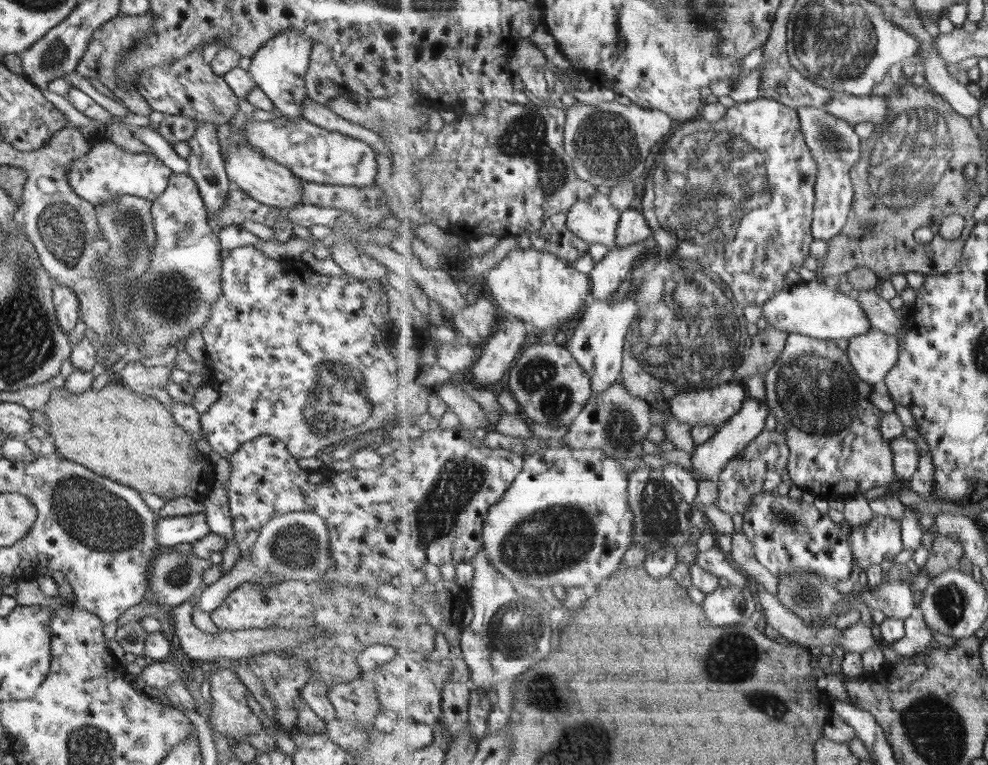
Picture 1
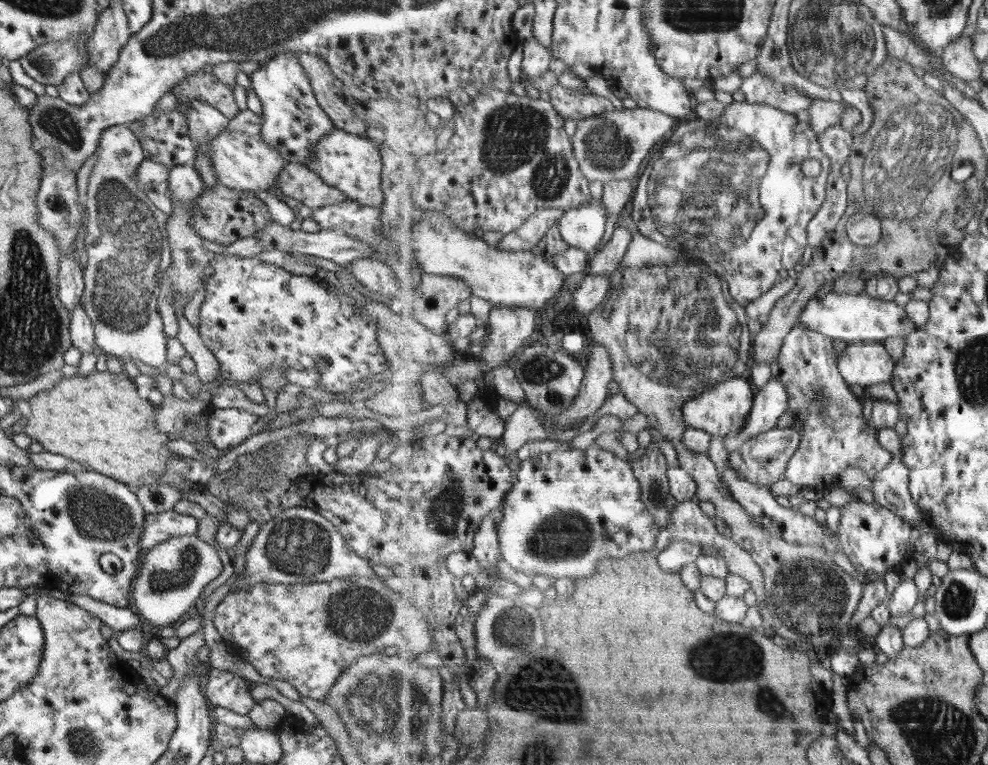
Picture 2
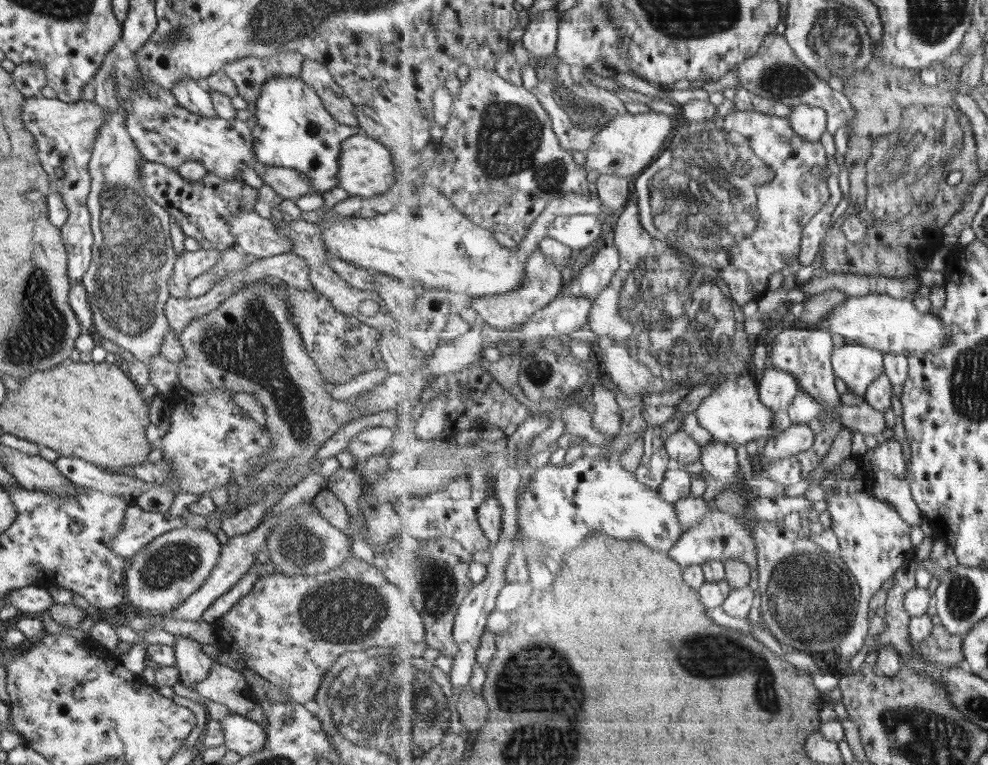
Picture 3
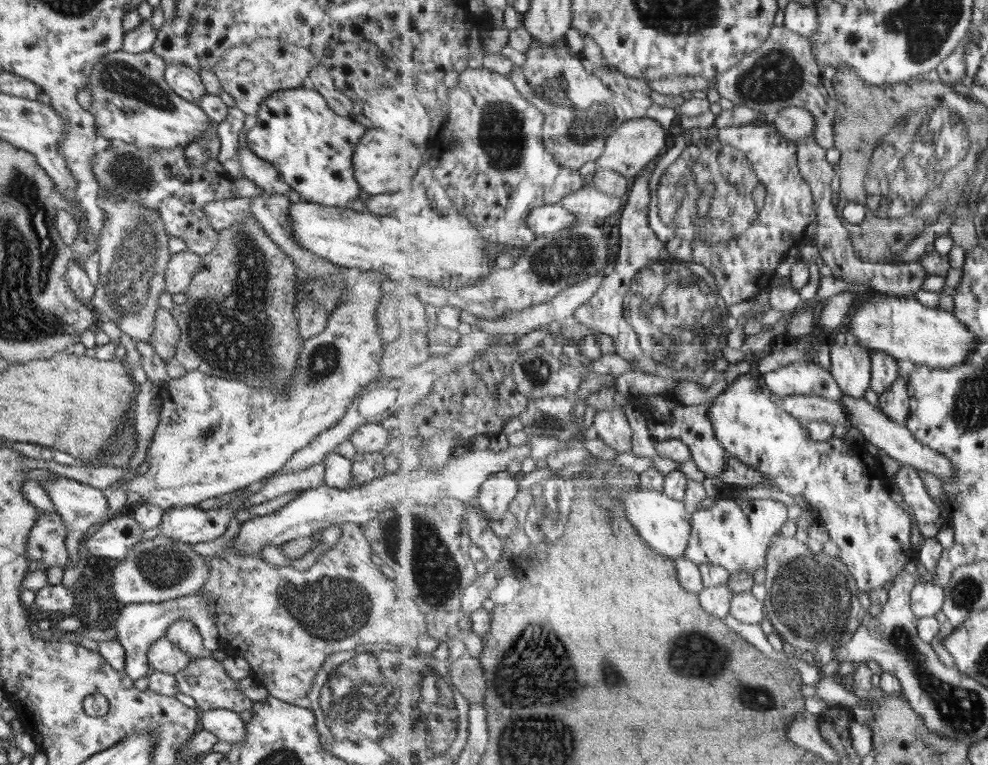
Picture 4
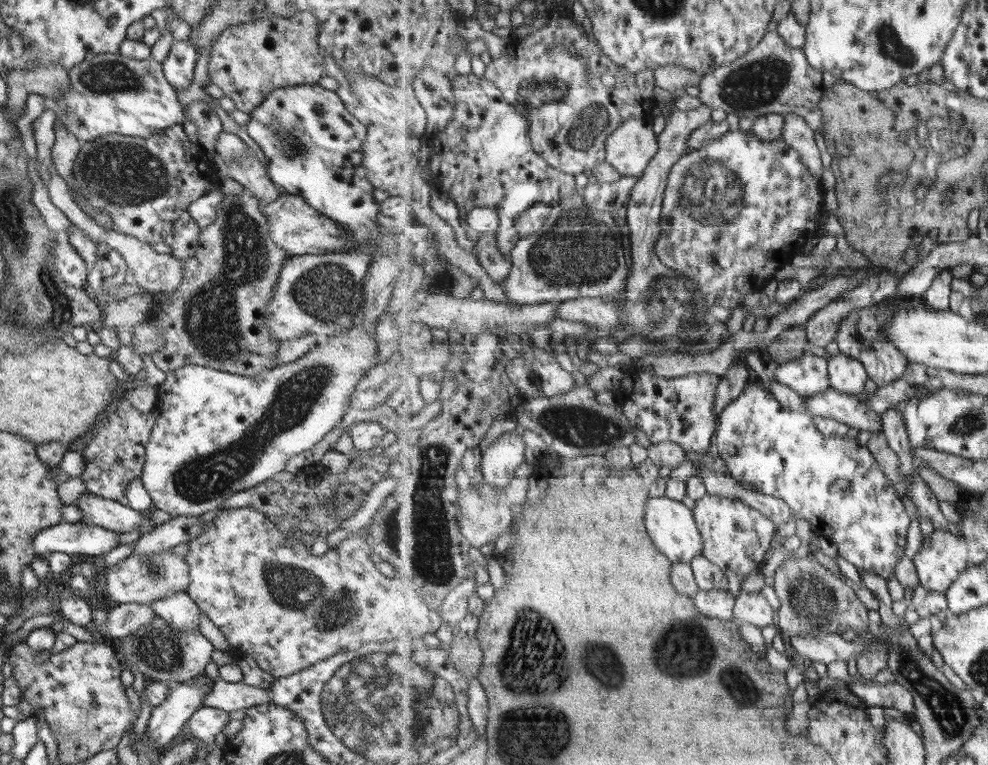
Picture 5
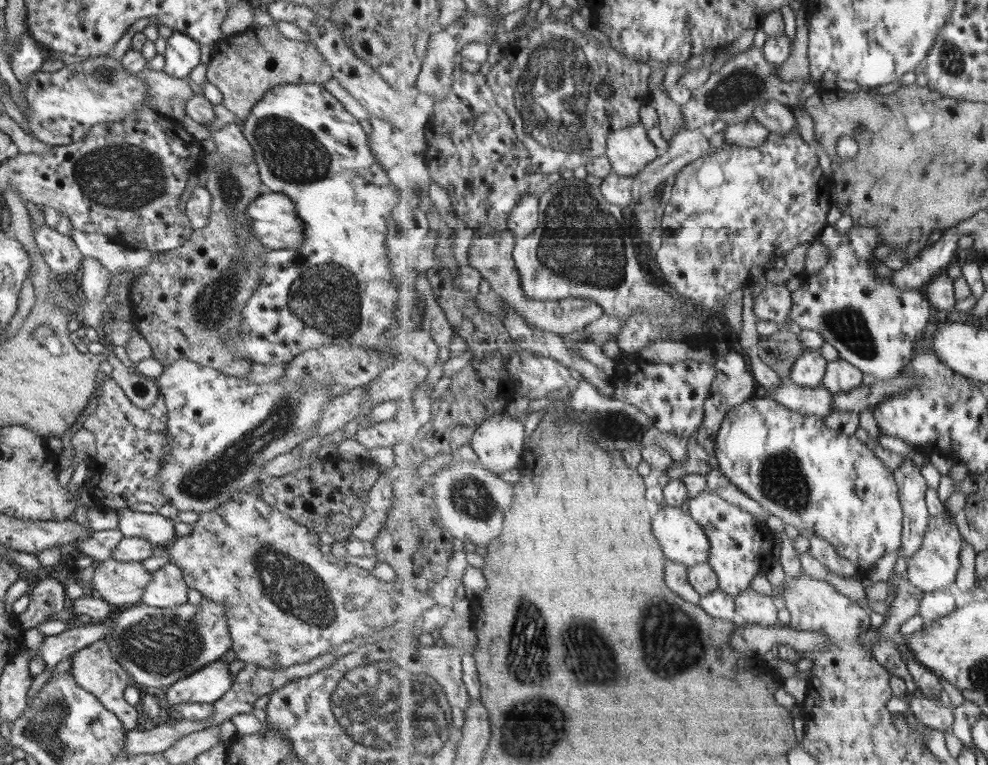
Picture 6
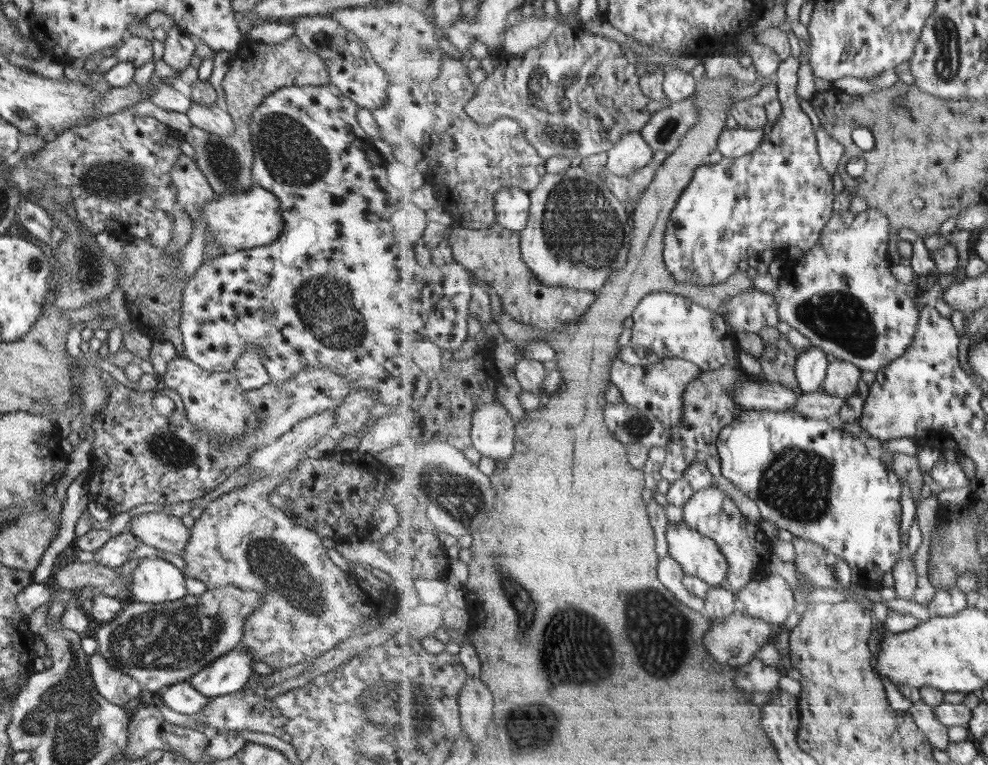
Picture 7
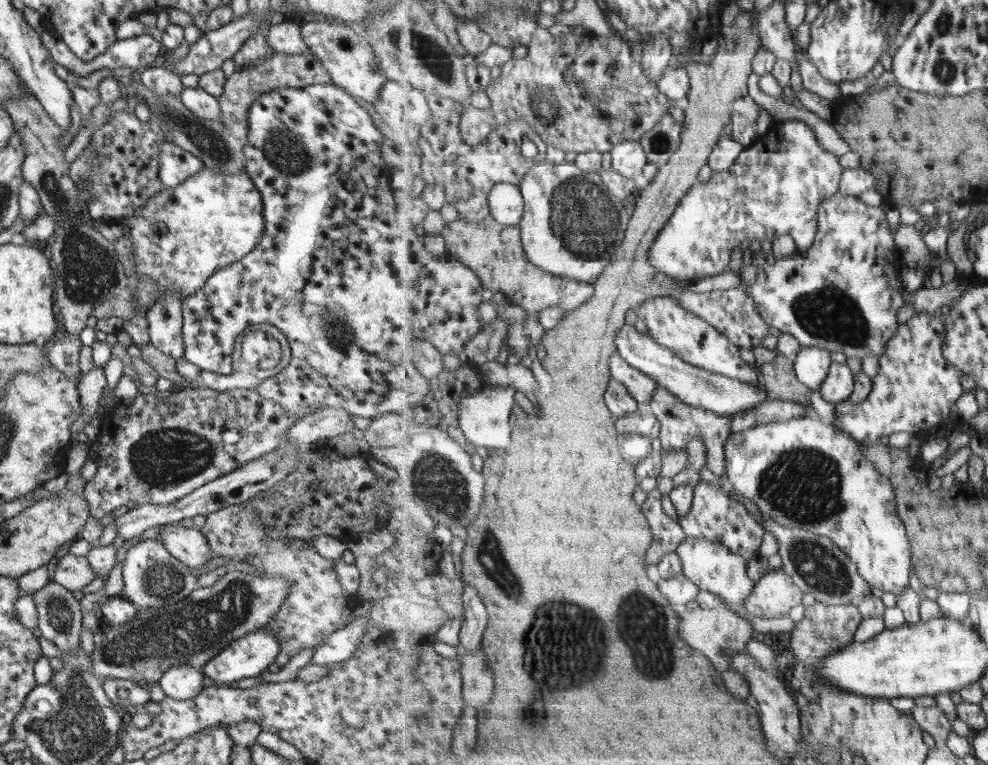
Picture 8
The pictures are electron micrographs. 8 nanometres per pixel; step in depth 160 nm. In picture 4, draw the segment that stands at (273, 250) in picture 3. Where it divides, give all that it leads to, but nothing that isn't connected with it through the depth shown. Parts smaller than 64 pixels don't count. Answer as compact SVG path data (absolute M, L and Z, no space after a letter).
M248 198L221 199L211 201L203 207L203 216L208 218L210 227L216 231L242 222L248 214Z

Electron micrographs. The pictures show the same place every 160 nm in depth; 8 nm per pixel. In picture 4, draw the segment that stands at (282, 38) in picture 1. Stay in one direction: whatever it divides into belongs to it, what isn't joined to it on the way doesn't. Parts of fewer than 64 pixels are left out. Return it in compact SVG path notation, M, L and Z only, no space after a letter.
M306 85L273 92L259 105L254 114L257 122L246 132L247 147L255 156L268 162L279 176L307 203L346 209L346 204L358 199L360 188L352 175L351 155L357 140L364 136L366 129L352 116L341 117L331 111L319 93Z

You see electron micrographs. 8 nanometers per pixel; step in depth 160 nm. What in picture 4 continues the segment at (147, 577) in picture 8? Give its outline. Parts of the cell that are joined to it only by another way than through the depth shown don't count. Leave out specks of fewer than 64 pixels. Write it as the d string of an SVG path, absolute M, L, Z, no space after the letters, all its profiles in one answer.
M179 619L167 627L164 636L171 644L180 648L190 660L206 656L202 648L202 638L189 619Z

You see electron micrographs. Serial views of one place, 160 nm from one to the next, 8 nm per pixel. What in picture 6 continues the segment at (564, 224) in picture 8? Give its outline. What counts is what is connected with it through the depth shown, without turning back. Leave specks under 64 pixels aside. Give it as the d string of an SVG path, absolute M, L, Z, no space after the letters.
M573 177L561 179L549 187L539 198L539 226L525 239L518 239L514 250L516 267L520 272L522 287L529 298L535 300L560 301L573 297L587 298L600 303L611 316L622 319L621 330L640 308L652 308L673 314L676 306L684 308L683 303L660 287L652 286L647 272L635 256L631 242L629 224L625 222L622 208L611 204L603 197L602 189L587 184L587 180Z

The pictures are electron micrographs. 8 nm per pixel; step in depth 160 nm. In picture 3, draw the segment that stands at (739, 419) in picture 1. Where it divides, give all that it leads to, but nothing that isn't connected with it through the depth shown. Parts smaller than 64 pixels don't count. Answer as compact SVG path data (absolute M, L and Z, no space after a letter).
M773 366L760 378L760 399L773 412L788 409L801 392L800 384L794 374Z

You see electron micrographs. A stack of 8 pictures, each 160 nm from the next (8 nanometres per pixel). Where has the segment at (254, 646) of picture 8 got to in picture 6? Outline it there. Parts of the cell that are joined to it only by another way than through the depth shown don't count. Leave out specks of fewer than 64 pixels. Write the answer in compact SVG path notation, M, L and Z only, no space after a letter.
M211 661L167 687L165 700L162 702L163 714L167 719L175 717L175 708L182 702L212 704L231 688L231 684L233 679L227 671L227 663Z

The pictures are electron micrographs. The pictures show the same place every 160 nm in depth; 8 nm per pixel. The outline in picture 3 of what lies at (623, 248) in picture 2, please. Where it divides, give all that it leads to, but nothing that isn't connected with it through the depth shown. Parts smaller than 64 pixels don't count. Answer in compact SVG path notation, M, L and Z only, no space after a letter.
M608 240L594 259L561 290L561 294L582 296L594 301L611 284L619 267L619 247Z

